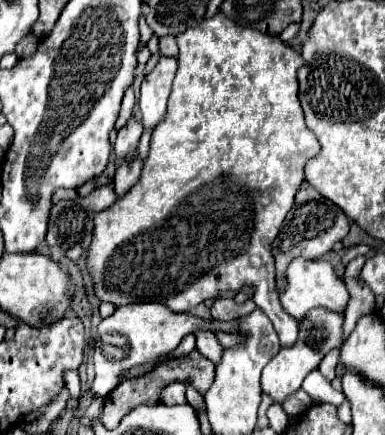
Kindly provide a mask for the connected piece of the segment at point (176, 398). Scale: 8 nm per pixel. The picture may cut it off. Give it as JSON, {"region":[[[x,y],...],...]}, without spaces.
{"region":[[[173,381],[168,384],[168,387],[162,389],[162,393],[160,393],[160,401],[162,401],[162,404],[168,406],[184,404],[187,403],[185,393],[185,384],[180,381]]]}

